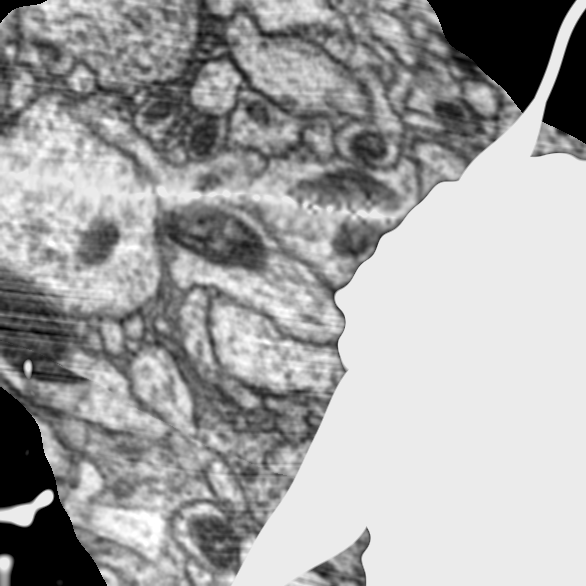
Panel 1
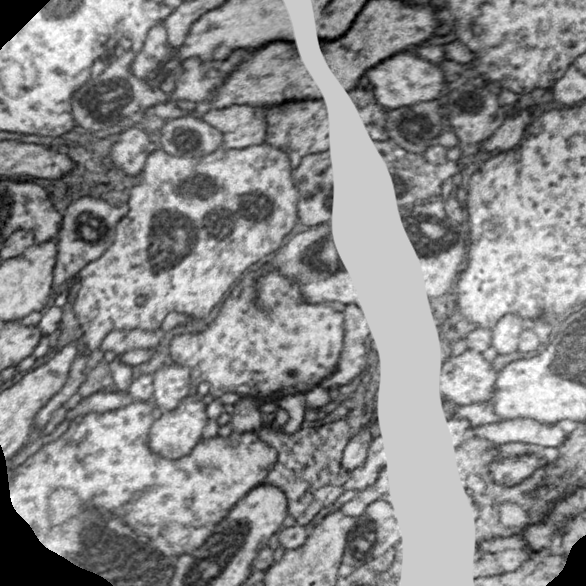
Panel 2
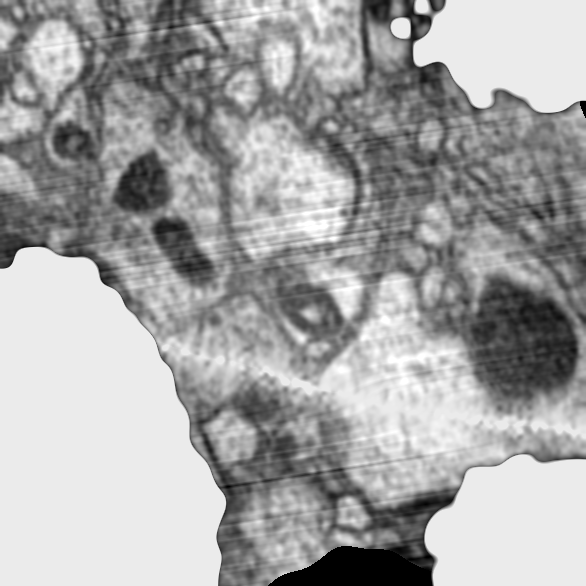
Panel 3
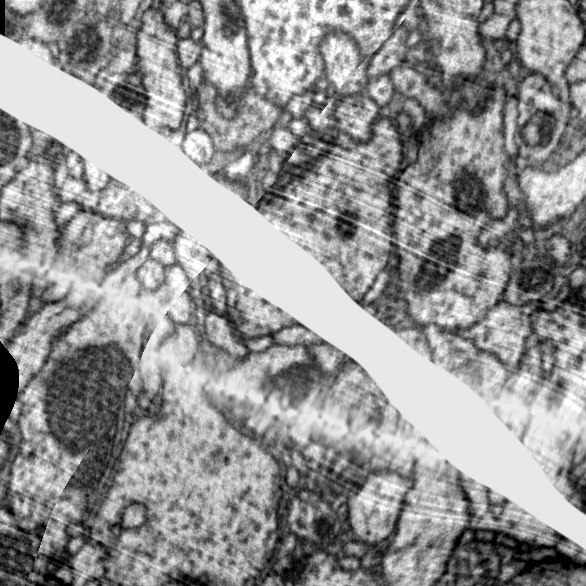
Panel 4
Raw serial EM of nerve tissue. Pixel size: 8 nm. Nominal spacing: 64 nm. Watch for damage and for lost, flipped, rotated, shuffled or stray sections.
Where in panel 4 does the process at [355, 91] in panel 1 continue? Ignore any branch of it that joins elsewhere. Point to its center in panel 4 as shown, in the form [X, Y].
[431, 521]

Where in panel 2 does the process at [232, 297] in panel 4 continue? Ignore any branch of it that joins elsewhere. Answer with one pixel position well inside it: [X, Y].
[266, 341]

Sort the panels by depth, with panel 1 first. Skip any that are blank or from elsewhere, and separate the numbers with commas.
1, 2, 3, 4

